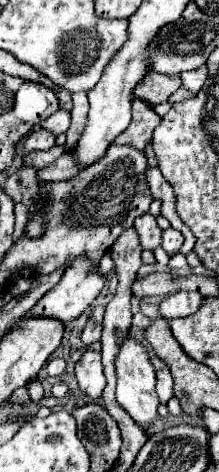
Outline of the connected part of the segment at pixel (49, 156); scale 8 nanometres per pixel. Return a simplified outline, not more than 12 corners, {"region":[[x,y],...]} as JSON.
{"region":[[58,145],[48,151],[30,151],[24,165],[42,169],[54,163],[66,149]]}

